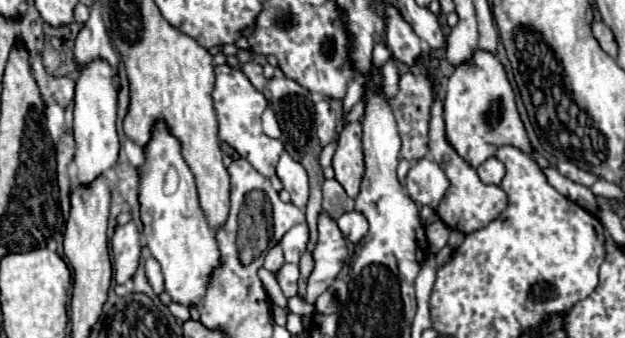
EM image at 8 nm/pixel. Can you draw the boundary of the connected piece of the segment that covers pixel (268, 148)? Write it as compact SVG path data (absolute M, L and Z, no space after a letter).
M227 64L215 66L215 76L217 80L215 80L215 90L213 90L213 102L215 102L215 110L219 118L219 138L227 142L231 148L235 148L239 156L249 160L251 166L259 174L271 178L275 174L275 162L279 160L279 154L283 152L283 144L281 140L273 140L263 134L261 114L267 108L267 100L263 92L259 92L241 70L231 68Z

